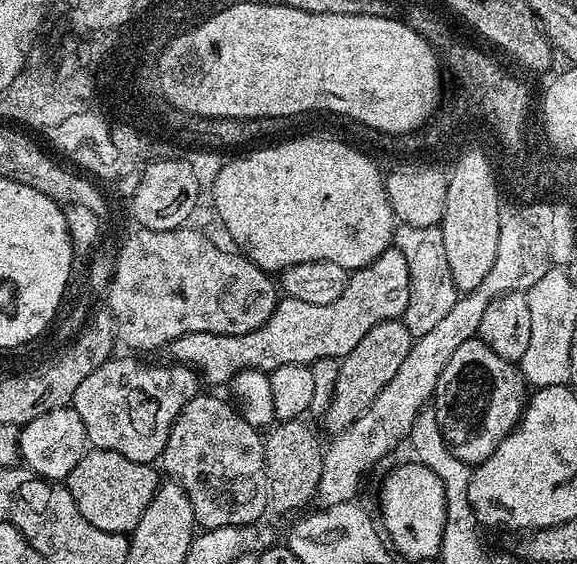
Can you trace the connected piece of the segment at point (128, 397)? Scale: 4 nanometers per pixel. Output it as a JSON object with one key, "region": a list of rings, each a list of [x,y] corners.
{"region":[[[113,356],[106,364],[102,364],[78,384],[78,392],[74,392],[70,403],[73,410],[82,416],[82,424],[86,428],[89,443],[97,450],[113,450],[126,460],[155,463],[163,455],[166,440],[170,436],[170,428],[179,416],[182,407],[198,392],[198,375],[187,364],[167,364],[168,366],[151,366],[148,362],[139,362],[139,357],[119,358]]]}

